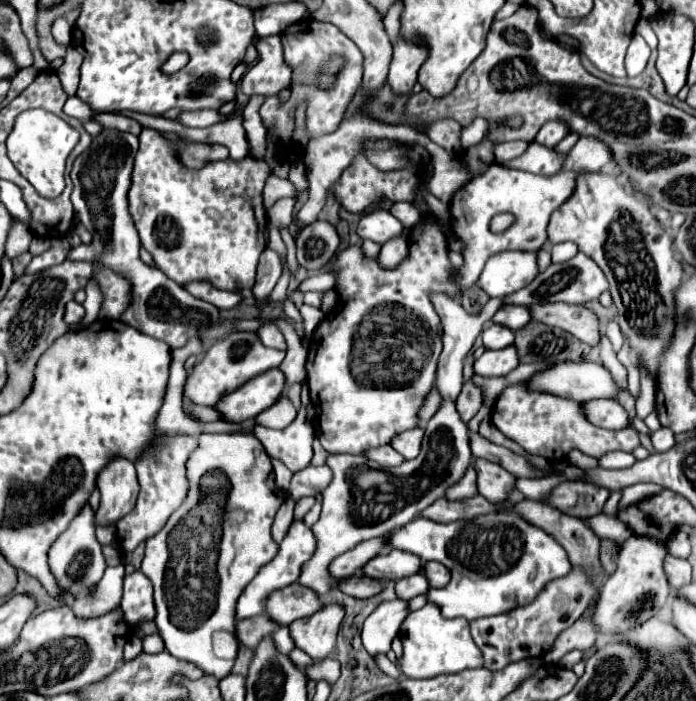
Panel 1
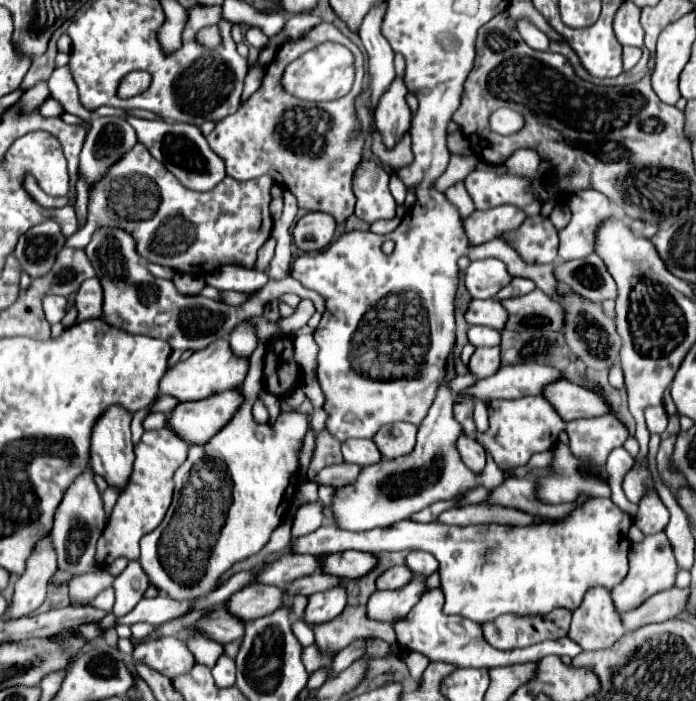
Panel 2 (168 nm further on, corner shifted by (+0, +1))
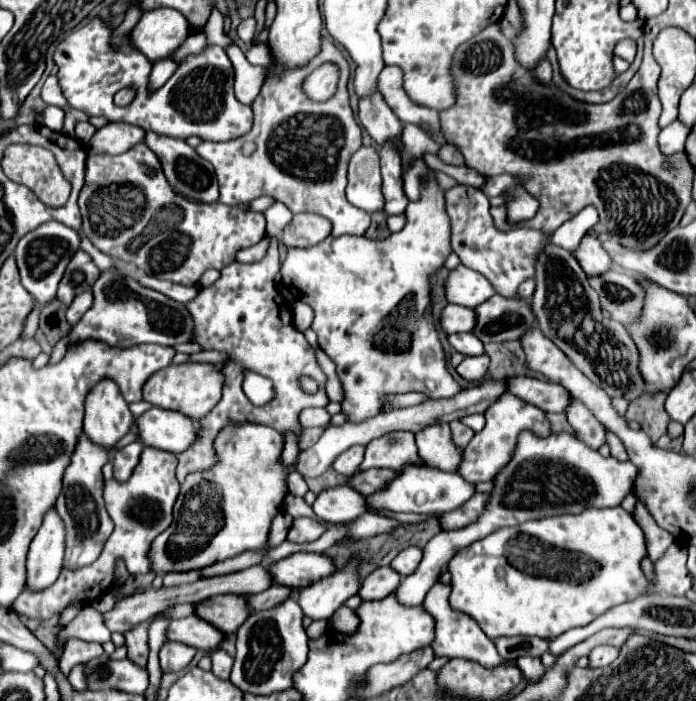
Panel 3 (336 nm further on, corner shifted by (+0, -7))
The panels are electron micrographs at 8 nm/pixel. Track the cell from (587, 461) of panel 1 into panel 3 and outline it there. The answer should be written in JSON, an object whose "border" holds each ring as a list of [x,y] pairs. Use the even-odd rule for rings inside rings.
{"border":[[[509,376],[505,378],[509,394],[529,402],[545,412],[565,412],[569,404],[569,392],[553,382],[537,380],[531,376]]]}

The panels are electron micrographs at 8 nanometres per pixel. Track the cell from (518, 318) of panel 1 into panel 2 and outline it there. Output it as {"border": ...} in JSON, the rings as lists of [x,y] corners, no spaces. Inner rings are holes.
{"border":[[[473,300],[465,314],[465,320],[469,324],[481,324],[497,330],[505,328],[507,318],[509,318],[507,310],[497,300]]]}

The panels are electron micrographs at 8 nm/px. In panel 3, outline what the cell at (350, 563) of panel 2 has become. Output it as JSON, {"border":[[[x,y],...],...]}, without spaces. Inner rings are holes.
{"border":[[[301,552],[291,554],[289,558],[283,558],[281,562],[271,562],[269,572],[273,574],[273,584],[289,586],[289,588],[305,588],[317,578],[325,578],[333,574],[335,564],[325,556],[317,552]]]}

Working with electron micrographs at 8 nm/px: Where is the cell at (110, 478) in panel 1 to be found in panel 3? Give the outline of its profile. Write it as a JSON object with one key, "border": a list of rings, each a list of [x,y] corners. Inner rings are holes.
{"border":[[[103,378],[85,398],[85,434],[93,442],[109,448],[121,440],[131,430],[131,426],[133,414],[129,412],[121,390],[117,390],[113,380]]]}

